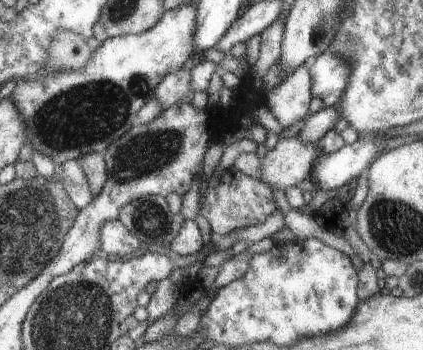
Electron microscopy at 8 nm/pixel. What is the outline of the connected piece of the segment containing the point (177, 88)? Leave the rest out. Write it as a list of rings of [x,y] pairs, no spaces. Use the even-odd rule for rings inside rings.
[[[185,68],[174,70],[163,77],[154,94],[161,102],[162,112],[179,105],[181,101],[191,100],[193,91],[189,90],[190,80],[191,71]]]

